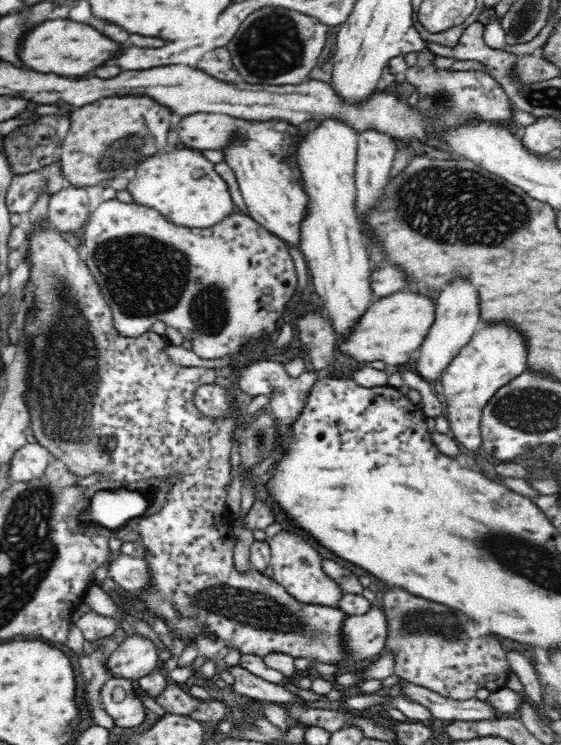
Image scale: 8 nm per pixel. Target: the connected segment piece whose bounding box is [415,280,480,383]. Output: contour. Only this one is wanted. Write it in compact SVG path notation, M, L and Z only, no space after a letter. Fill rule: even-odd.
M454 280L444 288L444 292L438 294L436 320L428 328L428 334L418 348L418 358L415 363L417 375L428 383L438 381L449 362L452 362L460 349L470 342L472 334L478 330L478 324L480 324L480 310L478 310L476 290L464 280Z

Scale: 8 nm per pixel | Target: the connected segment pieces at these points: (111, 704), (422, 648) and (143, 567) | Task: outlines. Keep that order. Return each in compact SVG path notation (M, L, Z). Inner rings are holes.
M112 677L101 690L102 707L114 719L114 726L130 728L144 720L144 706L132 689L132 682Z
M387 590L382 605L388 629L383 655L394 655L394 674L446 699L473 699L480 688L501 689L512 673L502 644L483 626L449 606L404 591Z
M115 555L110 558L106 566L107 577L129 593L142 590L142 588L146 588L150 584L148 563L142 558Z

